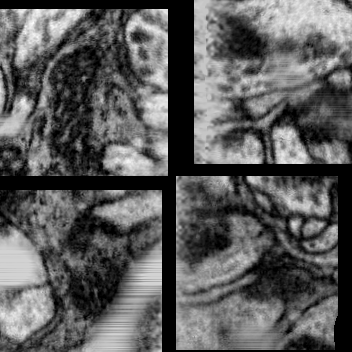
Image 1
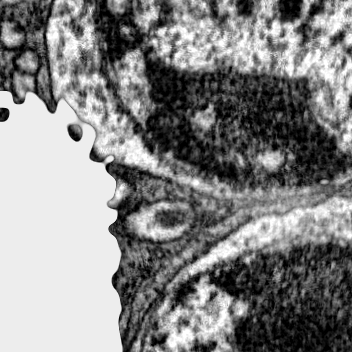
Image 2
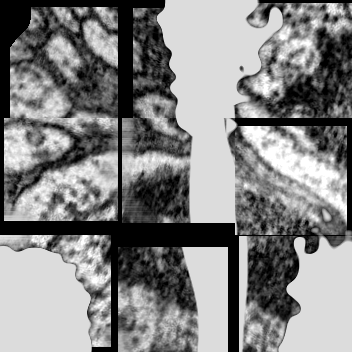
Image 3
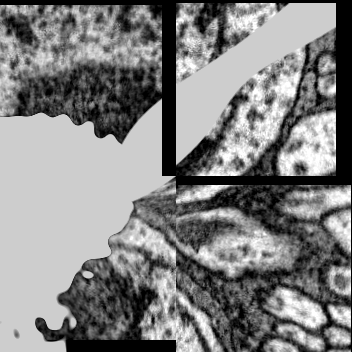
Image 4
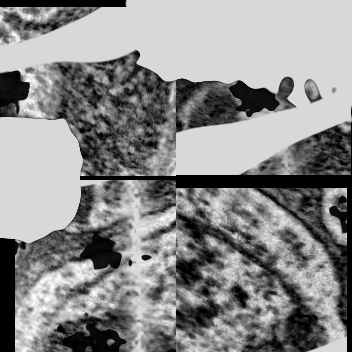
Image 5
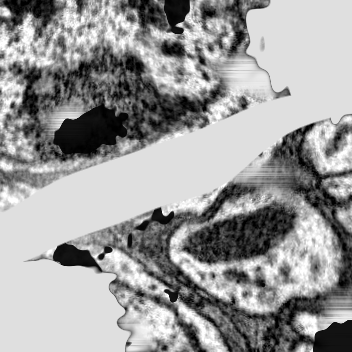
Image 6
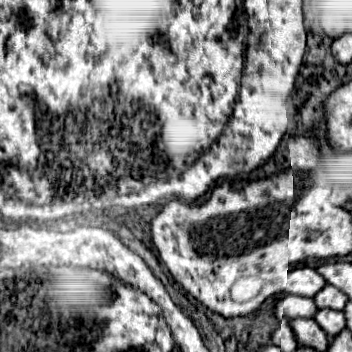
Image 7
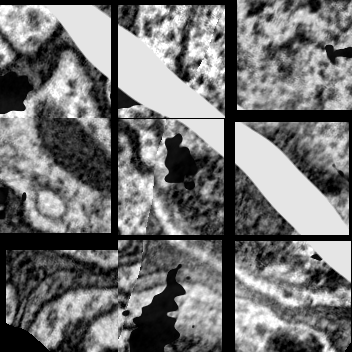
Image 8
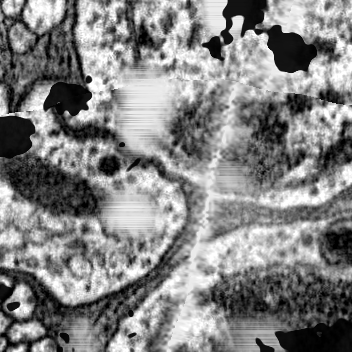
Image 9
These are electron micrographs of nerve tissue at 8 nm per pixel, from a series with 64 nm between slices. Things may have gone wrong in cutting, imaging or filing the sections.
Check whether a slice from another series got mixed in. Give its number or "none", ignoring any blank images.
1

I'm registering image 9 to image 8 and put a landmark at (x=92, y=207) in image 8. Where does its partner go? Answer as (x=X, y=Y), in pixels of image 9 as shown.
(x=116, y=242)

